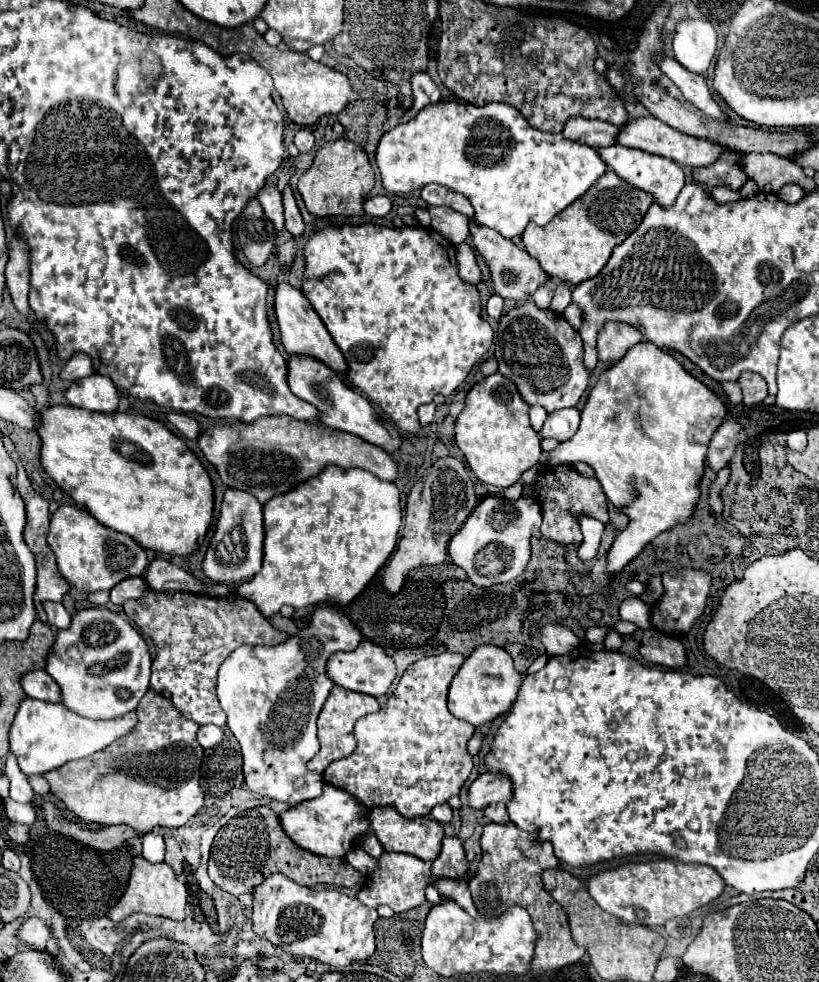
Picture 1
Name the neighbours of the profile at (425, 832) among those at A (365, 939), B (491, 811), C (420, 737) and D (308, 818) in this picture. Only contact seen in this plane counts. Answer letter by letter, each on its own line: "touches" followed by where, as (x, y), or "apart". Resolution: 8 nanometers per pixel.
A: apart
B: apart
C: touches (398, 813)
D: touches (368, 821)

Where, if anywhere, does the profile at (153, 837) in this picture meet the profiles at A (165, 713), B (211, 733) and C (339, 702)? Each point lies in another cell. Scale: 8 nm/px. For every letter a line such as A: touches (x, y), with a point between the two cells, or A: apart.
A: touches (152, 830)
B: apart
C: apart

